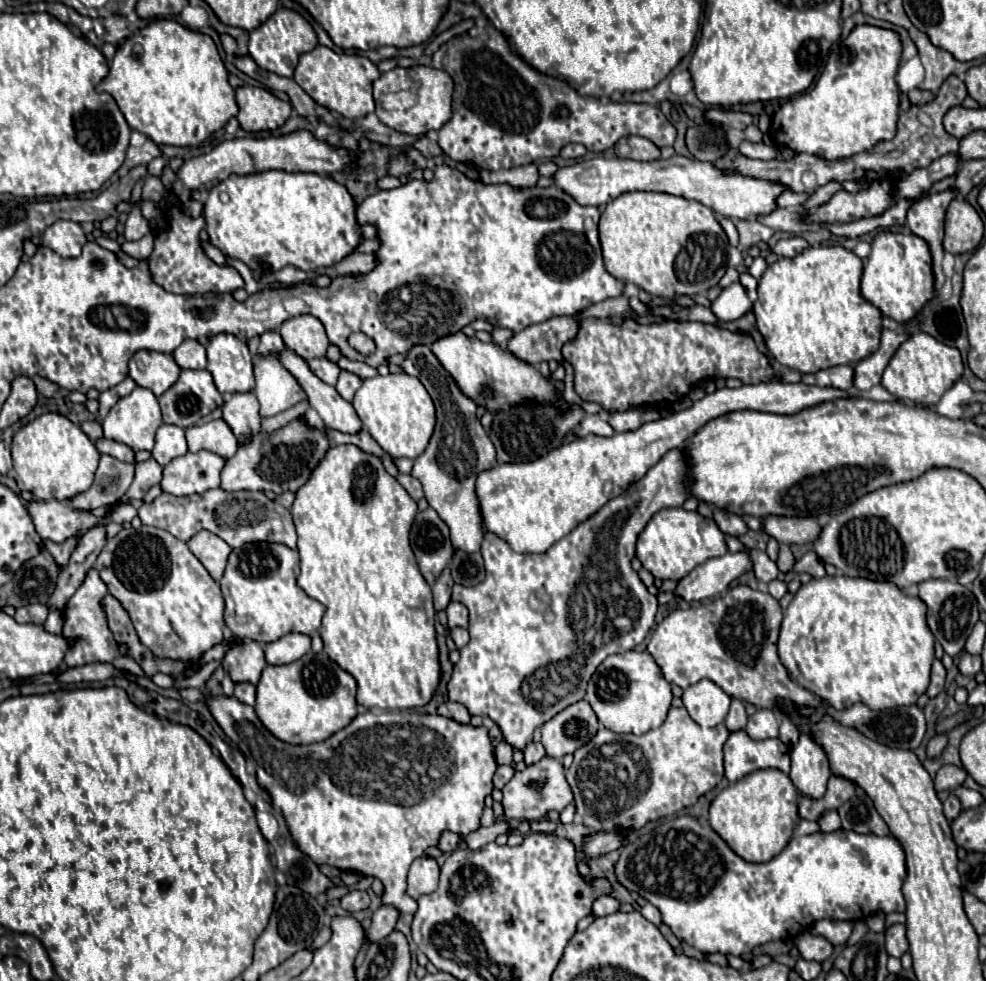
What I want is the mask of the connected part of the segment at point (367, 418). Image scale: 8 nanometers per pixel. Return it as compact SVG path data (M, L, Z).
M388 374L388 376L374 376L366 378L360 390L356 392L352 406L362 420L364 428L370 436L380 444L384 452L392 458L416 458L428 446L428 440L434 432L436 412L432 398L428 396L426 388L420 380L408 374Z

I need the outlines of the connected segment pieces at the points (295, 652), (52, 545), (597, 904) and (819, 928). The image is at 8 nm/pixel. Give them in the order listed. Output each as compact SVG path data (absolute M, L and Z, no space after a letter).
M300 632L286 634L280 640L270 642L270 644L264 646L264 654L266 654L268 664L294 662L300 656L304 656L308 650L310 650L310 636L300 634Z
M70 536L68 540L64 540L64 542L60 542L60 544L56 544L56 542L46 542L46 550L52 554L52 558L56 560L58 566L64 566L64 564L68 562L70 554L74 552L76 544L78 544L78 536Z
M600 896L592 904L592 916L600 918L600 916L606 916L606 914L612 914L612 912L618 910L618 906L620 906L618 900L614 900L610 896Z
M820 920L810 930L814 936L824 936L834 946L846 944L848 936L852 934L852 924L844 920Z

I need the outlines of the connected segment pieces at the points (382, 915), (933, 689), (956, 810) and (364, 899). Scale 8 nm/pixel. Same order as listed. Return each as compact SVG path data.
M382 904L382 906L372 914L372 926L370 926L370 930L368 930L366 936L368 936L372 942L382 940L384 936L388 936L388 934L394 930L398 916L400 916L400 912L396 912L396 908Z
M934 660L934 664L932 664L932 674L930 674L930 686L928 686L926 694L928 694L930 698L938 696L940 690L944 688L944 682L946 682L946 668L942 666L940 660Z
M950 792L950 794L948 794L948 798L944 800L944 816L952 822L952 820L956 820L956 816L960 816L960 812L962 812L960 800Z
M352 890L352 892L348 892L346 896L340 898L340 906L342 906L346 912L354 914L354 912L358 912L358 910L368 908L368 906L370 906L370 898L368 898L366 890Z

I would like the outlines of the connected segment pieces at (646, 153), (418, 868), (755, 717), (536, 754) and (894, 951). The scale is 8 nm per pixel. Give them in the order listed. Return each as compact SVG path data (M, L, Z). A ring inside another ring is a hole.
M628 136L628 146L630 146L632 160L658 160L660 158L658 146L642 136Z
M430 856L416 858L408 872L408 894L412 898L420 898L424 894L434 892L438 884L438 874L440 874L440 868L434 858Z
M758 708L752 716L748 716L746 732L754 740L766 740L766 738L776 738L778 736L778 718L772 710Z
M530 742L530 744L526 744L526 748L522 750L522 754L524 754L524 762L526 762L526 764L534 764L534 762L538 762L540 758L546 756L544 746L542 746L540 742Z
M892 924L884 932L886 952L894 958L900 958L904 952L908 952L908 940L906 940L906 926L904 924Z

